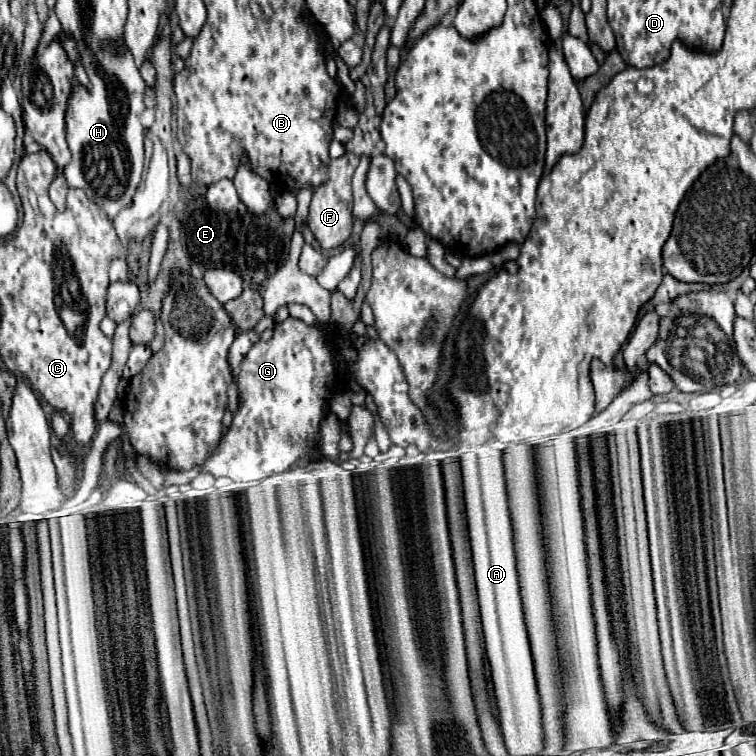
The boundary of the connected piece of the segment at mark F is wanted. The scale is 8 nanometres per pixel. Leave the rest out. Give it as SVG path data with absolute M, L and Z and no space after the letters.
M349 151L345 155L341 155L339 159L333 159L329 163L329 181L319 185L313 193L307 223L323 249L335 249L335 247L343 245L351 235L351 229L353 229L351 177L353 177L353 171L357 165L359 165L359 157L355 153L349 153Z

